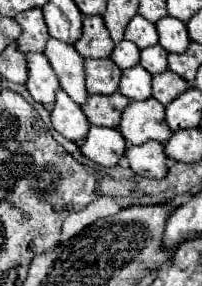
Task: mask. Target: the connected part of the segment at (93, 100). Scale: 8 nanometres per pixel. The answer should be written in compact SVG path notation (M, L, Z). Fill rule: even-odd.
M115 92L111 96L105 94L91 94L87 98L87 102L81 106L83 114L87 116L89 124L95 126L107 126L107 128L117 128L119 120L121 120L121 112L125 110L127 102L131 102L129 98L125 98L123 94Z

